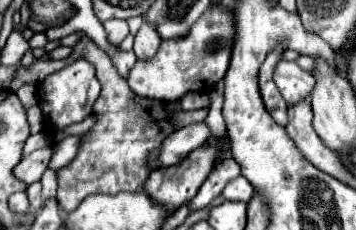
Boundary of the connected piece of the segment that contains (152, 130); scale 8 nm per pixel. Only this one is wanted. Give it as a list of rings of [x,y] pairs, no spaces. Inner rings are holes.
[[[82,35],[80,41],[72,47],[72,55],[64,61],[60,61],[60,69],[62,65],[68,65],[68,63],[74,63],[76,59],[86,59],[90,61],[94,67],[96,67],[96,75],[98,75],[98,81],[102,83],[102,93],[98,97],[98,101],[94,103],[94,113],[98,113],[98,123],[84,135],[82,139],[82,145],[80,145],[80,151],[76,155],[76,159],[68,165],[68,167],[62,167],[58,171],[58,205],[60,209],[64,209],[66,213],[74,211],[82,199],[86,199],[88,195],[94,195],[94,193],[108,193],[108,195],[116,195],[118,191],[138,191],[144,187],[144,181],[148,179],[150,175],[150,169],[146,169],[146,157],[148,153],[158,147],[162,143],[162,137],[168,137],[172,131],[188,125],[188,123],[196,123],[196,121],[204,121],[208,111],[206,109],[198,109],[198,111],[180,111],[176,115],[172,115],[166,105],[162,101],[148,101],[148,99],[142,99],[138,97],[134,91],[128,89],[128,83],[118,75],[116,67],[112,65],[112,59],[110,55],[106,55],[90,37]]]

